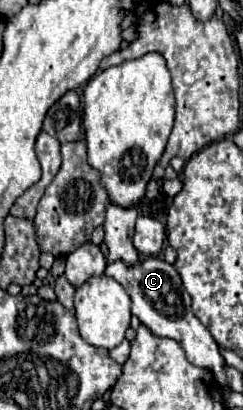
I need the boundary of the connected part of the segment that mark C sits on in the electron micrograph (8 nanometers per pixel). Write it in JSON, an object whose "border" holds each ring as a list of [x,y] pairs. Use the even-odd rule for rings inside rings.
{"border":[[[144,258],[138,266],[132,266],[132,268],[122,266],[122,262],[114,262],[106,266],[106,274],[112,276],[116,282],[120,282],[122,288],[128,292],[132,300],[132,314],[144,326],[148,326],[156,336],[176,340],[184,348],[188,360],[194,366],[210,370],[216,382],[220,386],[226,386],[226,372],[224,372],[226,362],[220,354],[220,348],[214,342],[208,328],[192,312],[192,298],[182,286],[182,280],[172,264],[164,262],[162,258]]]}

